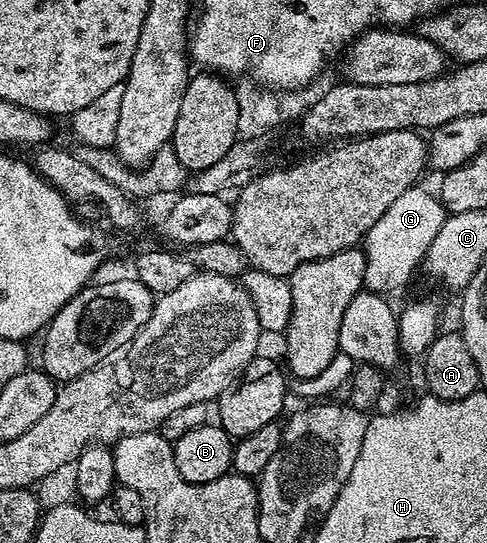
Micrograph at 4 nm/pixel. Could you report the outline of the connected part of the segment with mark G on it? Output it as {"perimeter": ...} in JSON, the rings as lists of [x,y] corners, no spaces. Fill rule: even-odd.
{"perimeter":[[[417,184],[400,194],[391,206],[380,216],[363,240],[365,258],[365,289],[378,295],[404,287],[410,280],[415,268],[423,263],[432,240],[442,228],[448,213],[441,199]]]}

